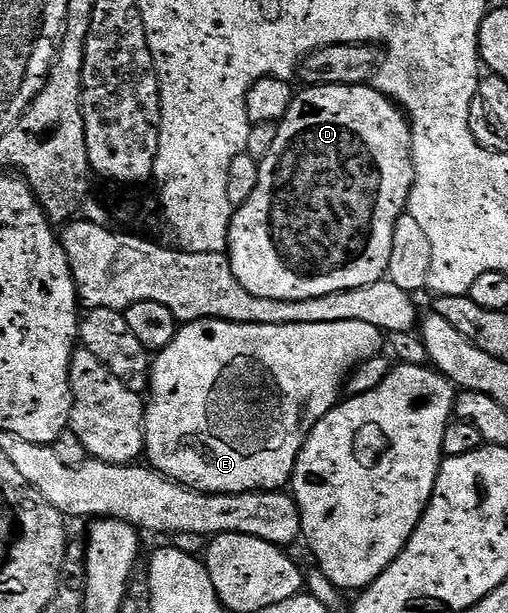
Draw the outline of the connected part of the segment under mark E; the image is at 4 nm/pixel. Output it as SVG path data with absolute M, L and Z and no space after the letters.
M208 319L207 321L187 321L179 328L178 334L172 339L172 343L168 343L168 347L164 347L153 358L150 372L148 374L148 382L150 381L150 397L145 402L146 406L146 448L144 450L145 460L148 462L149 468L155 469L156 472L162 473L165 477L170 477L174 481L187 485L189 489L195 489L201 493L260 493L263 491L282 491L291 484L294 468L296 467L296 459L300 455L302 445L306 441L306 435L312 431L312 427L316 427L316 423L320 423L320 419L324 419L324 415L328 415L328 411L332 411L334 406L338 404L344 393L344 386L348 378L353 374L354 370L362 364L363 361L370 361L373 357L379 356L384 349L384 334L381 329L372 327L372 323L360 323L353 321L352 323L232 323L231 321L221 321L220 319Z

